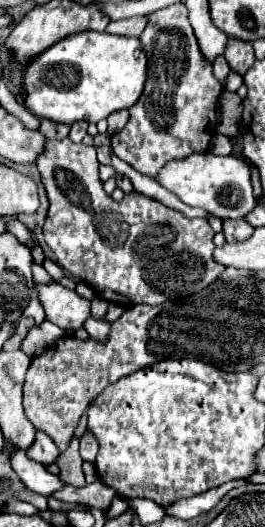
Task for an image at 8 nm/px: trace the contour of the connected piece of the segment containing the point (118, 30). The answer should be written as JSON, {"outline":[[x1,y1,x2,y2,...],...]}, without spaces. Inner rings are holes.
{"outline":[[130,17,130,19,120,19,112,21,106,27,106,33,114,35,126,35,126,37,140,37,144,27,148,25,148,17]]}

